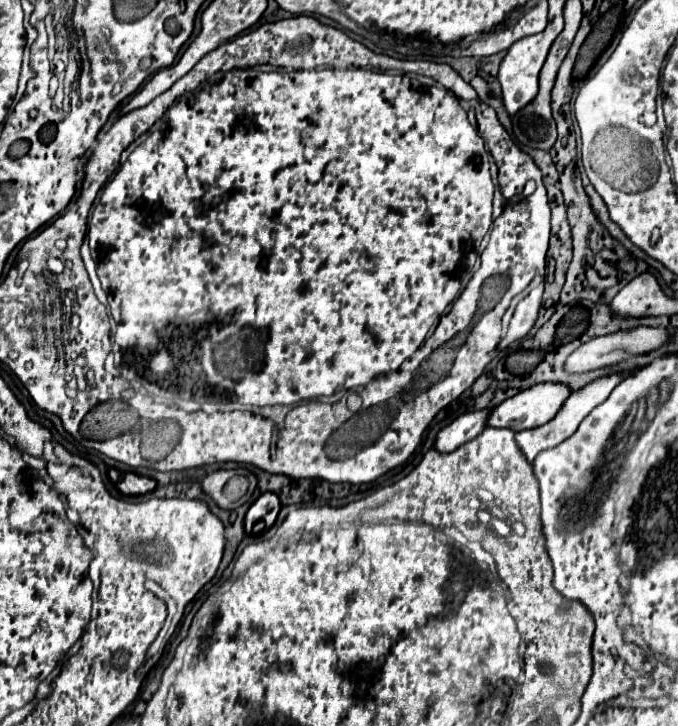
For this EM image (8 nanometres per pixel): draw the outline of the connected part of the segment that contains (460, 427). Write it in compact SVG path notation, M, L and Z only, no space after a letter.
M484 408L484 410L466 412L462 416L458 416L450 426L440 430L434 448L438 448L440 452L452 452L458 446L462 446L464 442L476 438L486 428L484 420L488 420L488 412L492 412L492 410Z

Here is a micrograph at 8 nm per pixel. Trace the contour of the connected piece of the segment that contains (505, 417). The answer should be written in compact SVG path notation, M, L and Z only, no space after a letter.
M562 382L534 384L532 388L518 392L516 396L496 406L488 420L488 426L512 428L514 432L542 426L554 418L570 394L570 386Z

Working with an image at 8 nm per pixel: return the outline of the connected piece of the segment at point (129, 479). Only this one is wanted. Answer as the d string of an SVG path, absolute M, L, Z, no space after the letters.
M128 472L122 482L118 484L118 490L122 494L146 494L146 492L152 492L156 488L156 480L154 478L148 478L148 476L140 476L140 474L134 474L134 472Z

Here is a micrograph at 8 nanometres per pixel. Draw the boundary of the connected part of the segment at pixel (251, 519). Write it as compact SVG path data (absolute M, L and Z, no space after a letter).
M274 492L262 494L262 496L250 506L250 510L248 510L248 514L246 514L246 522L244 522L246 532L250 534L250 532L260 530L260 522L264 522L266 528L270 528L270 526L276 522L280 508L282 508L282 506L280 506L280 500L278 500L278 496L276 496Z

